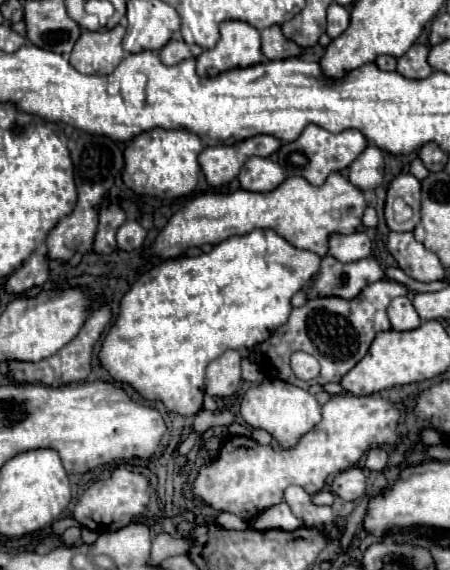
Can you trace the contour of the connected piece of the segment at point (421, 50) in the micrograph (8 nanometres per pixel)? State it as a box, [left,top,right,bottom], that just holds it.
[397,43,433,79]

